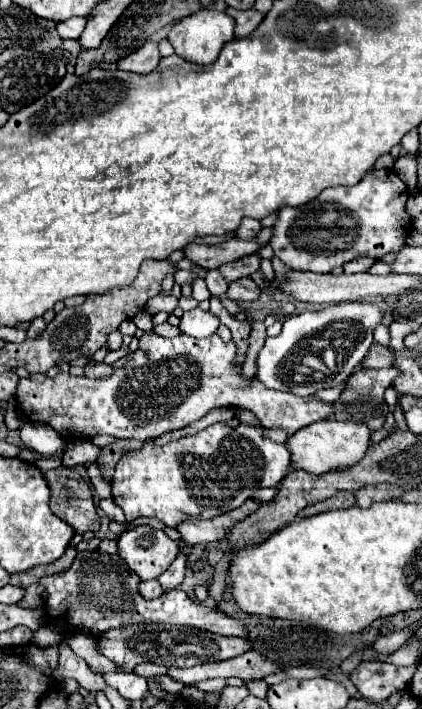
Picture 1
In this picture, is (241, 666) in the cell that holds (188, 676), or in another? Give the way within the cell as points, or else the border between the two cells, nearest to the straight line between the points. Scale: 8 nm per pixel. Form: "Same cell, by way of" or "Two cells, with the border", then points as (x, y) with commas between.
Same cell, by way of (214, 669)

